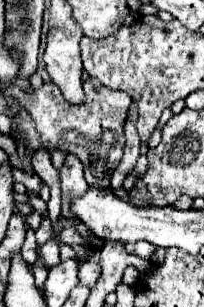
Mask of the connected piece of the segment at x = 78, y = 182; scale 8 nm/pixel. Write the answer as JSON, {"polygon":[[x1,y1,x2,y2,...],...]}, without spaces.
{"polygon":[[68,154,64,166,60,168,60,184,62,184,62,216,72,218,70,214,70,198,78,196,78,194,86,194,88,184,84,180,84,172,82,172,82,162,78,160,78,156]]}

